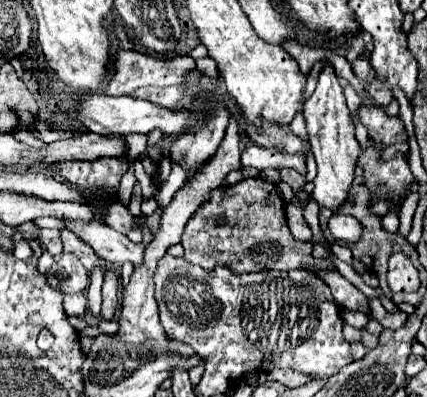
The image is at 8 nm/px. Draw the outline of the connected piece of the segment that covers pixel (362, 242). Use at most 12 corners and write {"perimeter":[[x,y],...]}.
{"perimeter":[[355,185],[357,219],[363,233],[343,241],[383,287],[389,257],[409,253],[403,237],[381,229],[381,219],[369,213],[369,195]]}

